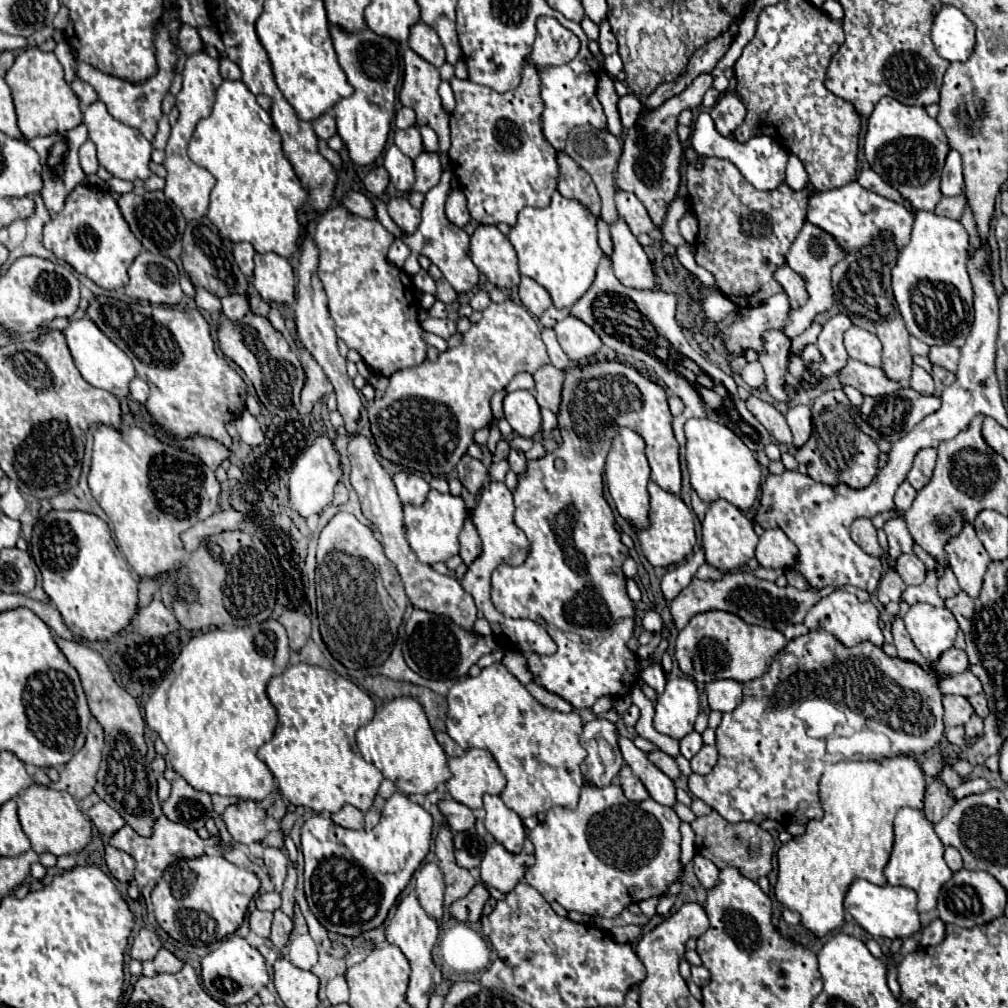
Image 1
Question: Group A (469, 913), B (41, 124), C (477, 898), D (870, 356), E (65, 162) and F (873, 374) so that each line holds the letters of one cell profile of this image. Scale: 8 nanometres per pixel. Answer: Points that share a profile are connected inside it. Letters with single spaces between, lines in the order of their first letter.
A C
B
D
E
F

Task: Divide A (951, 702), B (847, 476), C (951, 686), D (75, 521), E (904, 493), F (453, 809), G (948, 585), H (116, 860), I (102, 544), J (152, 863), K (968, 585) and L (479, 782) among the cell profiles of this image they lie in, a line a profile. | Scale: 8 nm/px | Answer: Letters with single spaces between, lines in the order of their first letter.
A
B
C
D I
E
F
G
H
J
K
L

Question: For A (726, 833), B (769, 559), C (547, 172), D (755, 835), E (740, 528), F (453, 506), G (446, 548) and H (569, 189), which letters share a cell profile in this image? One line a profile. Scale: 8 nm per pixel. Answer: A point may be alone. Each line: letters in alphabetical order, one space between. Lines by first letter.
A D
B
C
E
F G
H

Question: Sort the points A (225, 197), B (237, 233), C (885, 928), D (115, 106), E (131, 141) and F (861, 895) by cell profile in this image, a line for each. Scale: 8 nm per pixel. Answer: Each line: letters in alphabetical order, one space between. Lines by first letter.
A B
C F
D
E

